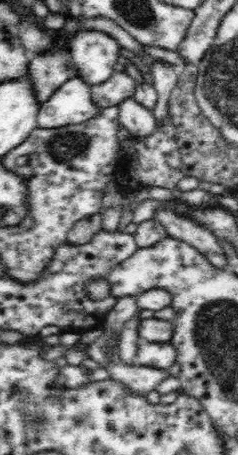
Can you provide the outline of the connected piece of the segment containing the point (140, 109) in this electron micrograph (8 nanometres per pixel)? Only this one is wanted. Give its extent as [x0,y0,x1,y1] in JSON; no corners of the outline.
[117,97,156,138]

